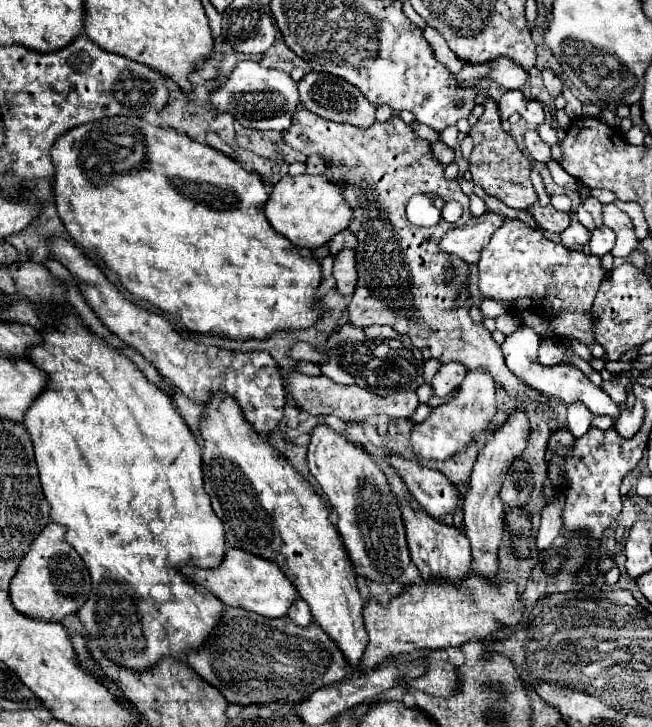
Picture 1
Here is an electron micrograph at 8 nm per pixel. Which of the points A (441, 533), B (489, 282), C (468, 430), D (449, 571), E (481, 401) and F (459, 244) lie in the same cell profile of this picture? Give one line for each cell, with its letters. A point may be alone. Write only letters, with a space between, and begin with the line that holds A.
A D
B
C E
F

